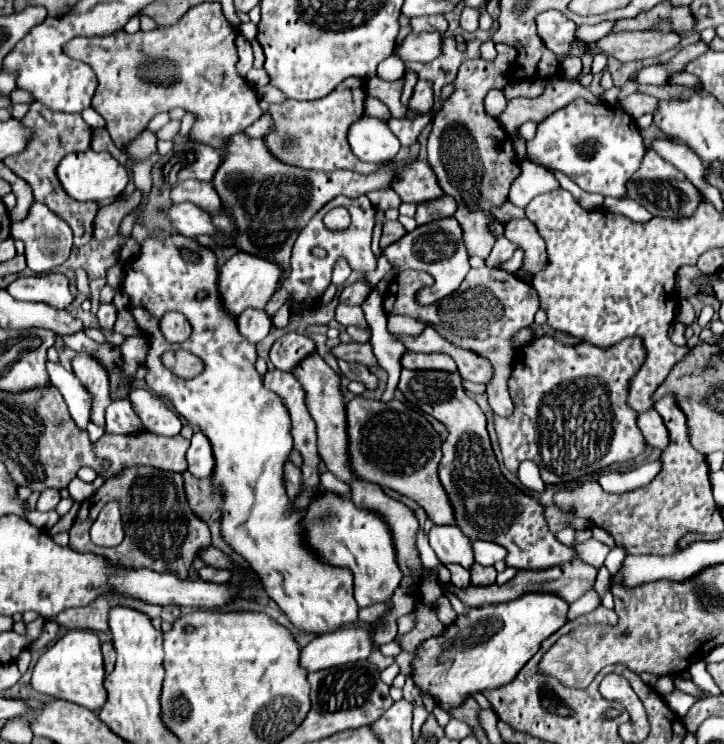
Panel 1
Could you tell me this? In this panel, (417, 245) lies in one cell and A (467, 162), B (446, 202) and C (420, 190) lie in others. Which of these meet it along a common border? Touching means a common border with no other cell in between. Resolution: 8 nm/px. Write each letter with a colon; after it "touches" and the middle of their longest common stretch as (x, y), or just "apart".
A: touches (462, 236)
B: touches (436, 219)
C: apart

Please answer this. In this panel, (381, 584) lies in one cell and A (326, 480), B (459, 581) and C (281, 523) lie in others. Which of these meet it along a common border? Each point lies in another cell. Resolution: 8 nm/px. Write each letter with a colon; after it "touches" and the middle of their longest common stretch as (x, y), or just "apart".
A: touches (334, 492)
B: apart
C: touches (328, 563)

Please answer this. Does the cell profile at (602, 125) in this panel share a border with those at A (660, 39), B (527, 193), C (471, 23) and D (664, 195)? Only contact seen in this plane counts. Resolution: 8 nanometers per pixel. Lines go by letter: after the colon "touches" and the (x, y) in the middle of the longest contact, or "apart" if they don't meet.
A: apart
B: touches (539, 165)
C: apart
D: touches (633, 173)

